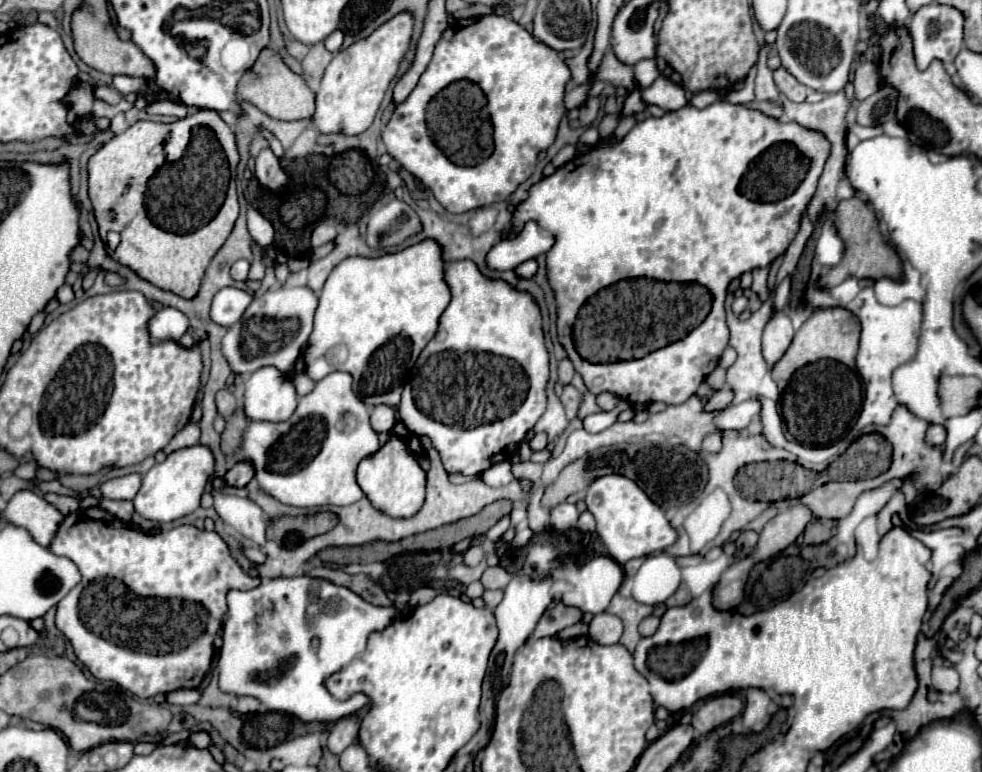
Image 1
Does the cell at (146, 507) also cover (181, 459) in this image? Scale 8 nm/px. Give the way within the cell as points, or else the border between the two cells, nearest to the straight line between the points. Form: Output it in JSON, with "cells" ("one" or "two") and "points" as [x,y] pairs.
{"cells":"one","points":[[152,511]]}

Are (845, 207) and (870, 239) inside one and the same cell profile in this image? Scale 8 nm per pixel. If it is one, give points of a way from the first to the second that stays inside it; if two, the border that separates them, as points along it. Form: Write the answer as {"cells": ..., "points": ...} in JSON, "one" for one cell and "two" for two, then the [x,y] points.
{"cells":"one","points":[[857,227]]}

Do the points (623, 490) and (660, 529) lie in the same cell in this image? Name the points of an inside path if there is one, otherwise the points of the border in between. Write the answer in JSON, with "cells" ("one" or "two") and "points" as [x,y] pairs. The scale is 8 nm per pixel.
{"cells":"one","points":[[645,507]]}

